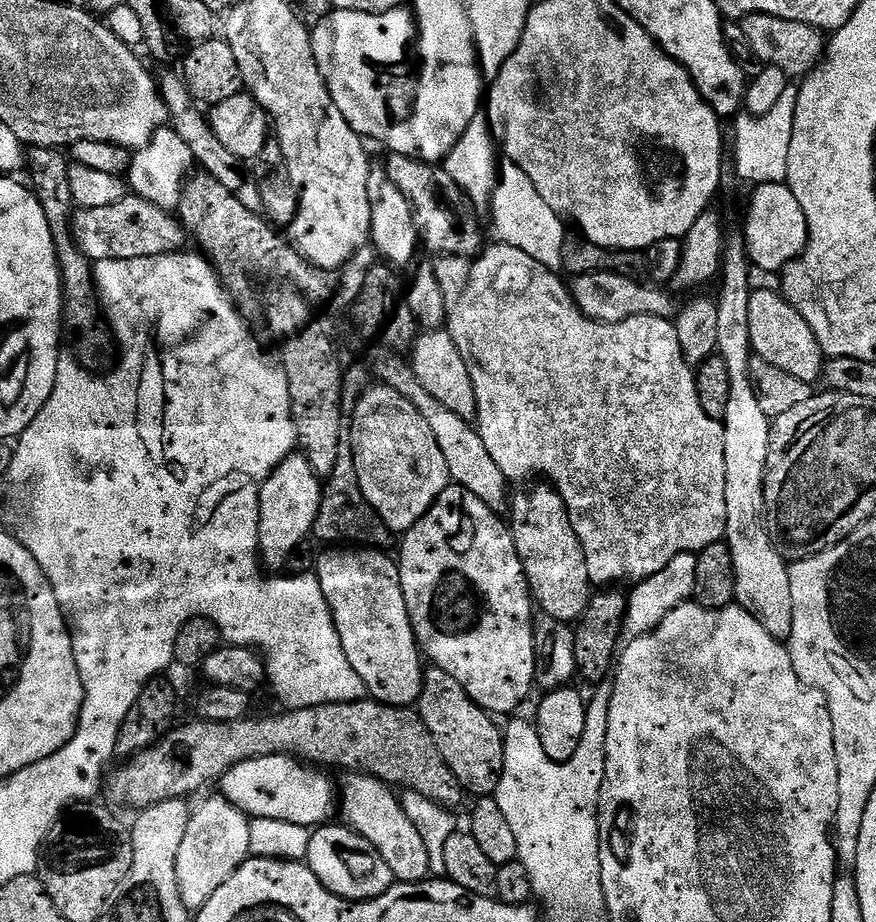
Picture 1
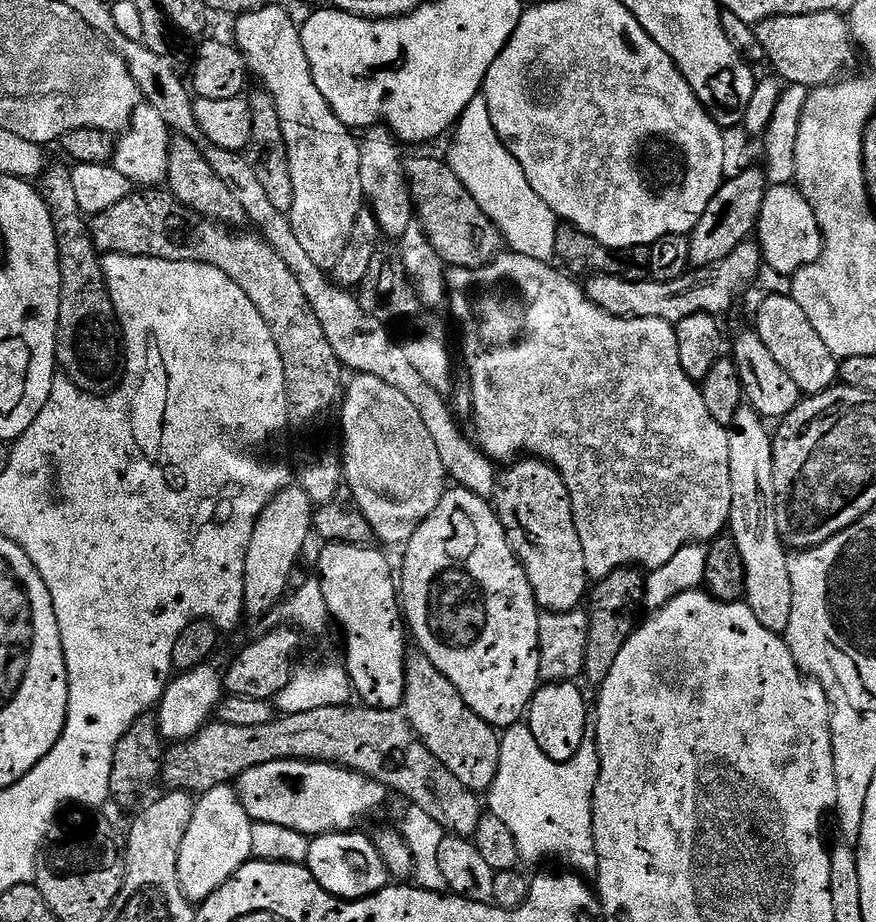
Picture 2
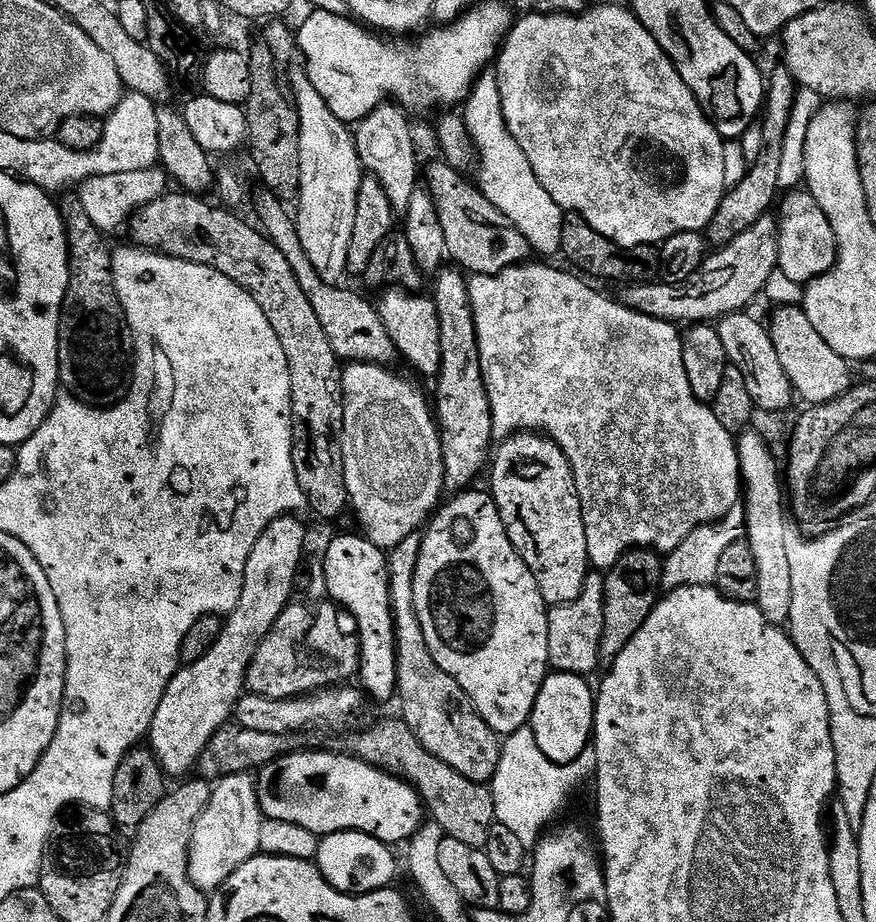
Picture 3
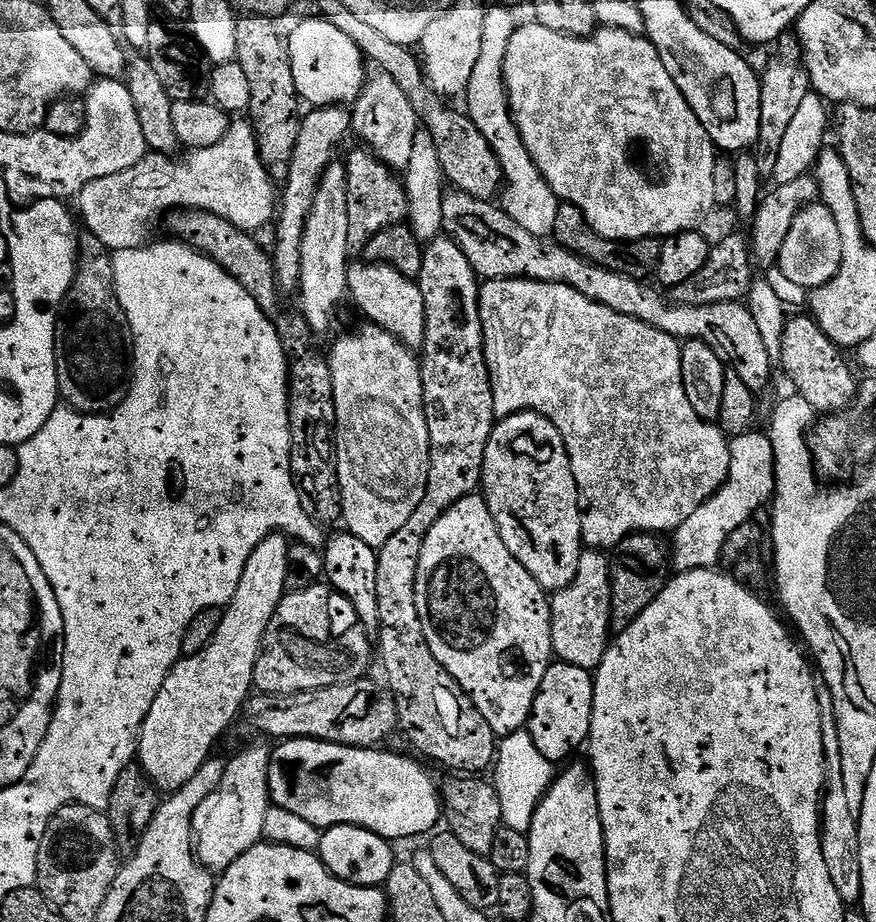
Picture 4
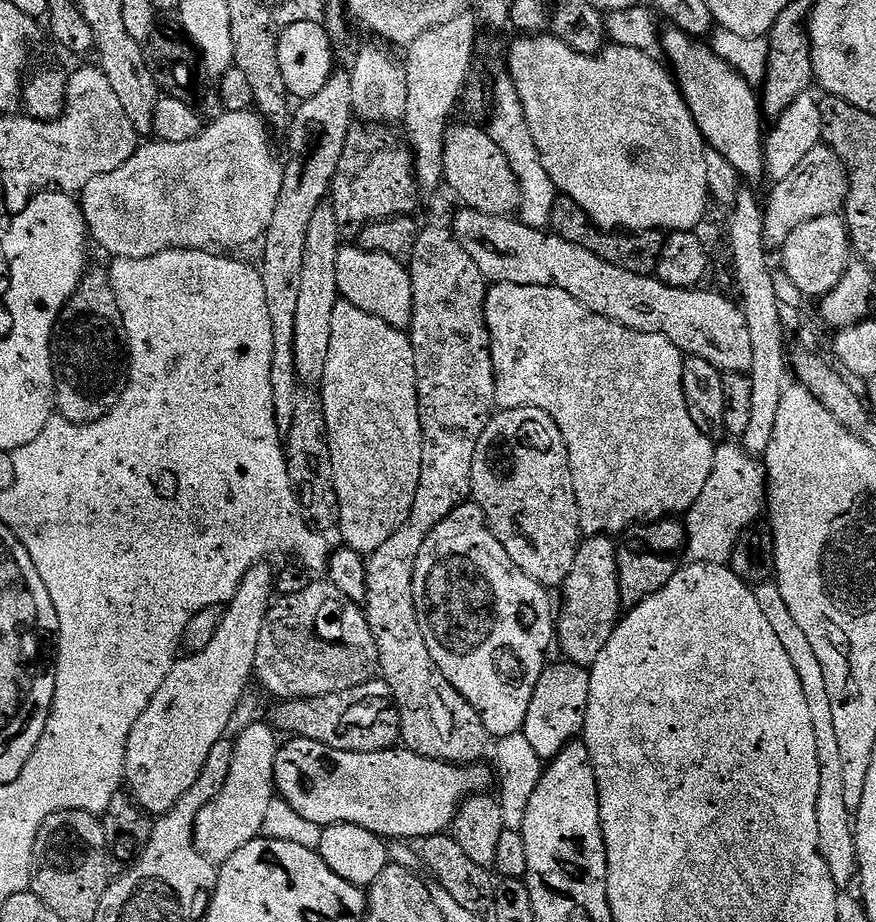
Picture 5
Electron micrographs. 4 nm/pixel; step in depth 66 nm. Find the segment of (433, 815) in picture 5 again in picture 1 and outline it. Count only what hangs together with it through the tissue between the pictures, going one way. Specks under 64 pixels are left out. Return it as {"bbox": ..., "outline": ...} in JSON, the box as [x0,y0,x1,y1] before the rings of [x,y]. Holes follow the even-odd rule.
{"bbox":[218,756,334,830],"outline":[[[263,756],[234,766],[234,770],[218,781],[218,789],[227,803],[252,820],[288,822],[312,830],[323,825],[327,821],[324,819],[334,812],[332,784],[323,775],[327,776],[291,756]]]}

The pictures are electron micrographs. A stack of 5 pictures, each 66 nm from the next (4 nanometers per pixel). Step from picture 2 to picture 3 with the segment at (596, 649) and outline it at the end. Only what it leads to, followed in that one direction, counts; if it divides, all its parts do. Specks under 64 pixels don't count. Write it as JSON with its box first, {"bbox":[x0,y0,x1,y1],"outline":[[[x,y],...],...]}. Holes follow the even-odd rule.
{"bbox":[602,548,664,657],"outline":[[[630,548],[628,553],[612,568],[607,569],[604,576],[604,642],[602,645],[609,657],[616,657],[628,640],[642,630],[646,618],[650,618],[652,609],[656,607],[662,596],[660,579],[664,573],[664,560],[661,553],[651,548]]]}

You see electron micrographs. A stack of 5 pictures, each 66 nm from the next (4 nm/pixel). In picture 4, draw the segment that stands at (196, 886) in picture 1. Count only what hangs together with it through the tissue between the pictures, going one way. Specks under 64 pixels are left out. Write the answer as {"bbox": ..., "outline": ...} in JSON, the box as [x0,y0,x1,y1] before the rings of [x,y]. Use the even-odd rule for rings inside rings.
{"bbox":[192,748,272,874],"outline":[[[248,748],[224,765],[222,782],[215,796],[206,798],[194,810],[192,835],[194,847],[201,864],[213,874],[222,874],[246,850],[264,840],[262,825],[266,823],[266,810],[270,806],[268,794],[268,767],[272,757],[269,749]]]}

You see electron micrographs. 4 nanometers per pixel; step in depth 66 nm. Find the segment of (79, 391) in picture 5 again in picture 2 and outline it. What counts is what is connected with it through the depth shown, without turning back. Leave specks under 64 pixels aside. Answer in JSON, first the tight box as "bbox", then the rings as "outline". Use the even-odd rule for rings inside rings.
{"bbox":[38,164,124,394],"outline":[[[56,164],[53,168],[51,165],[38,180],[40,197],[54,222],[60,258],[56,363],[59,371],[68,376],[80,391],[107,394],[116,391],[124,381],[124,329],[120,327],[120,319],[110,298],[102,253],[92,237],[89,217],[78,204],[71,178],[72,168],[64,164]]]}

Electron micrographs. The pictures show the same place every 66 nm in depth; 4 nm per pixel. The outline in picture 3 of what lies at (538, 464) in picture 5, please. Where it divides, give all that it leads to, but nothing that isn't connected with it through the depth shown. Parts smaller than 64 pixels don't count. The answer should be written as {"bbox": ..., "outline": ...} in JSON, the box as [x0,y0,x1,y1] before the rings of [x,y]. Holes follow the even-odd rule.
{"bbox":[490,432,590,606],"outline":[[[518,432],[515,436],[501,439],[499,443],[495,445],[494,455],[490,460],[490,472],[491,468],[492,488],[490,487],[490,495],[492,501],[496,504],[498,514],[506,526],[506,534],[510,538],[510,542],[516,547],[516,553],[523,558],[528,569],[534,574],[534,578],[538,582],[538,590],[542,590],[544,603],[551,606],[553,604],[574,602],[574,598],[578,598],[578,594],[582,594],[582,586],[588,577],[590,565],[588,563],[588,551],[586,550],[586,526],[584,525],[584,519],[582,518],[582,502],[578,498],[578,490],[576,489],[576,483],[572,477],[572,467],[566,458],[566,454],[562,454],[562,450],[558,445],[543,434],[537,434],[535,432]]]}

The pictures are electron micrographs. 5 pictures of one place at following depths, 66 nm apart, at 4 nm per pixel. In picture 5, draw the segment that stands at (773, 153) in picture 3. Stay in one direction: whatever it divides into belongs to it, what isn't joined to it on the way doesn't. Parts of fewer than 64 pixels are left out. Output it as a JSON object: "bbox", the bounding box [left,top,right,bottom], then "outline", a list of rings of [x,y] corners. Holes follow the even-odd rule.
{"bbox":[762,8,816,121],"outline":[[[787,8],[774,22],[766,39],[768,42],[768,68],[764,72],[762,85],[762,112],[769,121],[779,120],[783,112],[794,106],[799,96],[807,96],[813,91],[816,75],[812,65],[812,49],[808,39],[806,19],[800,12],[808,12],[804,8]]]}

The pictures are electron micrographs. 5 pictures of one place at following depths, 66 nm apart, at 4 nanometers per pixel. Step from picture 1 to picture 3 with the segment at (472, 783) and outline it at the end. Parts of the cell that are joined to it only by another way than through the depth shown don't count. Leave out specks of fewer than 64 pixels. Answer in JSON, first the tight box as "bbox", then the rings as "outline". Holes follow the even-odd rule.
{"bbox":[387,534,502,784],"outline":[[[413,534],[402,538],[402,542],[398,542],[398,546],[394,546],[387,553],[389,606],[392,611],[393,625],[396,628],[396,691],[398,701],[400,700],[399,715],[404,723],[410,726],[418,742],[422,742],[422,746],[426,746],[426,750],[434,754],[434,758],[442,758],[446,766],[458,770],[458,774],[462,774],[462,778],[470,778],[470,782],[488,784],[494,779],[498,770],[502,740],[477,714],[475,706],[462,690],[462,686],[458,686],[458,682],[454,682],[454,678],[450,678],[450,674],[446,674],[446,670],[442,670],[442,666],[434,662],[430,654],[430,646],[426,646],[426,634],[422,634],[422,626],[418,622],[418,610],[414,606],[414,574],[421,550],[422,539],[419,535]]]}

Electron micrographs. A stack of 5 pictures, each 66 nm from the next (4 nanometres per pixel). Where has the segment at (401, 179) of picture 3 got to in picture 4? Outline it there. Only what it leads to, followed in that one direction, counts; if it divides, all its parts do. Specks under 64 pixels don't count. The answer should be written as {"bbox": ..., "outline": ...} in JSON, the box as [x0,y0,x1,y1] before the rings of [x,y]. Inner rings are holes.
{"bbox":[350,74,422,170],"outline":[[[383,74],[365,83],[360,96],[350,108],[352,117],[351,135],[361,140],[367,151],[374,153],[387,168],[402,170],[410,166],[410,154],[414,151],[414,138],[421,131],[422,125],[416,116],[414,106],[406,94],[402,94],[402,86],[394,82],[394,78]]]}

